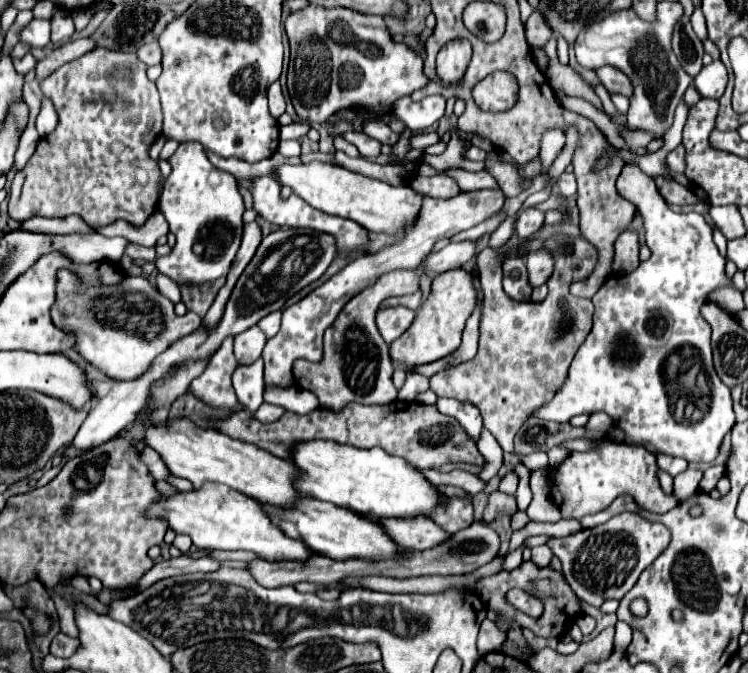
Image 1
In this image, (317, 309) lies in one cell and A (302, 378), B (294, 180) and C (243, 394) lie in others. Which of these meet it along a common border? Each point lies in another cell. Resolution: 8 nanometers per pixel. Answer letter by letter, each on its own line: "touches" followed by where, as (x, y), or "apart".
A: touches (358, 293)
B: touches (415, 217)
C: touches (263, 371)

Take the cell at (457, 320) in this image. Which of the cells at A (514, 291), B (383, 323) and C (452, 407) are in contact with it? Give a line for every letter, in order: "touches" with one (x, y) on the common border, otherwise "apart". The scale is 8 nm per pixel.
A: apart
B: touches (405, 331)
C: apart

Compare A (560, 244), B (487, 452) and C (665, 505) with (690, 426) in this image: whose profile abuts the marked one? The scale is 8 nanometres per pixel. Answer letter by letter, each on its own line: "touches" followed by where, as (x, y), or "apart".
A: touches (566, 374)
B: apart
C: touches (641, 446)

